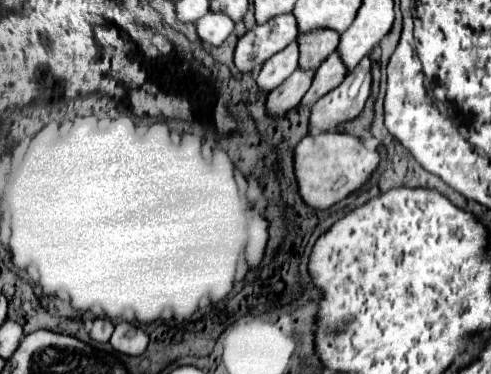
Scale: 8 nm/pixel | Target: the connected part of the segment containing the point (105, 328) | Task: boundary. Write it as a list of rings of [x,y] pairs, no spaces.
[[[97,318],[97,320],[93,322],[93,328],[91,328],[89,336],[91,336],[93,340],[97,340],[97,342],[107,342],[111,330],[113,330],[111,320],[107,320],[107,318]]]

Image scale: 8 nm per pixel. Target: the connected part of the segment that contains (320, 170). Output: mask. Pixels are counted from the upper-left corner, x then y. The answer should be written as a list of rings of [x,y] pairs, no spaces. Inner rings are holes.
[[[337,130],[311,132],[295,148],[295,176],[299,182],[299,192],[311,208],[327,210],[333,204],[345,200],[349,194],[361,190],[371,174],[377,170],[381,156],[375,150],[365,148],[365,144],[351,134]]]

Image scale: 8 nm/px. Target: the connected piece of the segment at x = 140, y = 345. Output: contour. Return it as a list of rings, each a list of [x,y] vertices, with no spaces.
[[[119,322],[109,338],[109,344],[113,346],[113,350],[129,356],[143,354],[147,348],[147,342],[149,342],[147,334],[139,326],[133,326],[129,322]]]

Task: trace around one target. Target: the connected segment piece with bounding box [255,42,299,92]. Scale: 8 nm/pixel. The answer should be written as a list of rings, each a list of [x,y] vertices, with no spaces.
[[[291,42],[291,44],[287,44],[281,52],[273,54],[273,56],[261,66],[261,70],[259,70],[257,78],[255,78],[257,84],[259,84],[259,88],[263,88],[263,90],[267,90],[267,92],[275,90],[275,86],[279,86],[285,78],[289,78],[289,76],[299,68],[297,60],[299,60],[297,42]]]

